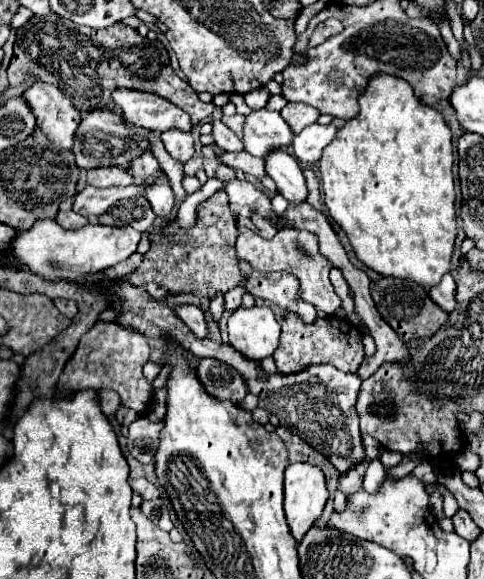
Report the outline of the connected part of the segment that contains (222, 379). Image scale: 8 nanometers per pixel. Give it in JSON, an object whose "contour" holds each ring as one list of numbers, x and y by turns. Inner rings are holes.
{"contour":[[200,359,198,379,204,391,218,401,232,401,236,405,248,393,242,375,218,359]]}

